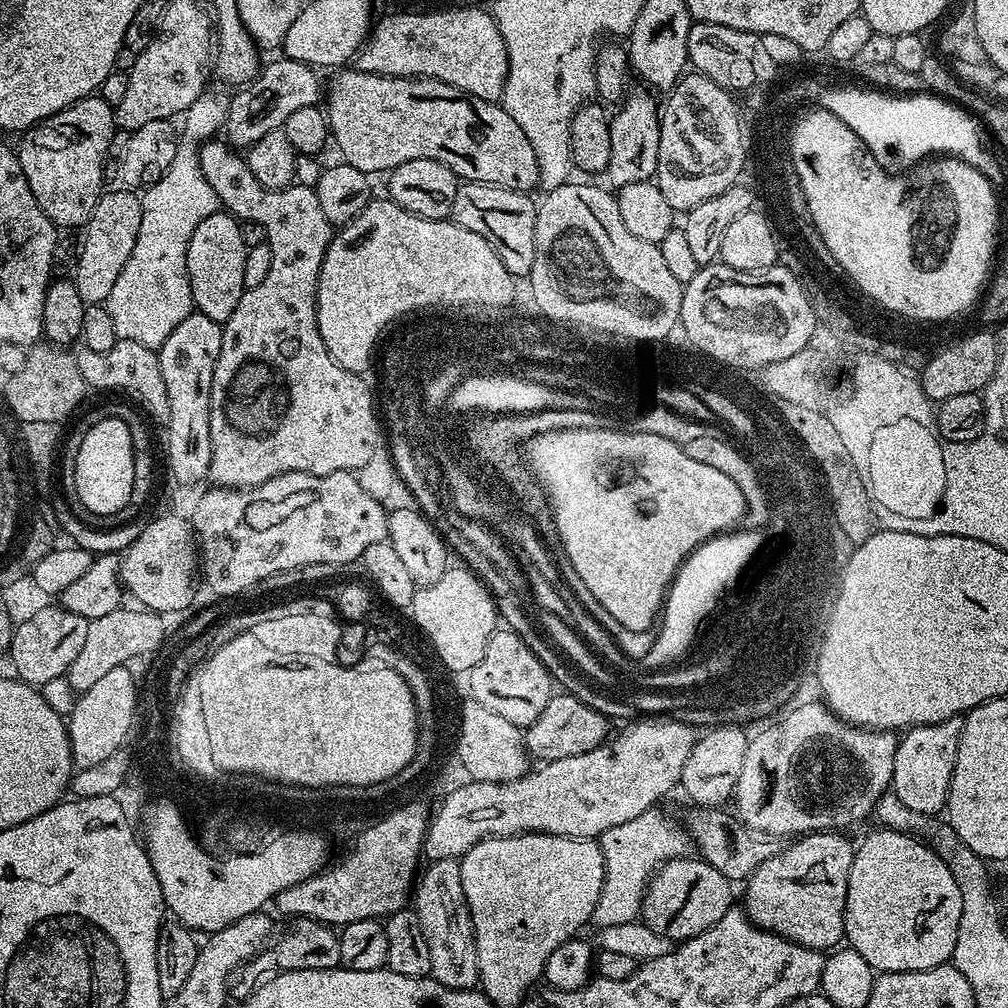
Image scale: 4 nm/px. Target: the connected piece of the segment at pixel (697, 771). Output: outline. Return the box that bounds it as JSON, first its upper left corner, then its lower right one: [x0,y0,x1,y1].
[679,726,750,806]

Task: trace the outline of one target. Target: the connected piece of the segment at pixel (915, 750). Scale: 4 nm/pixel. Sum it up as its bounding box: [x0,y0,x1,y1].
[890,716,963,816]

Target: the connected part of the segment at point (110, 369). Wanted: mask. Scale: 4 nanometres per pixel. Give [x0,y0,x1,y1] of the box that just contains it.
[75,340,170,422]

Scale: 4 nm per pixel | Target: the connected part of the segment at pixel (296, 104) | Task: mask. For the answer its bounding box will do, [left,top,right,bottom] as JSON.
[222,58,320,150]

